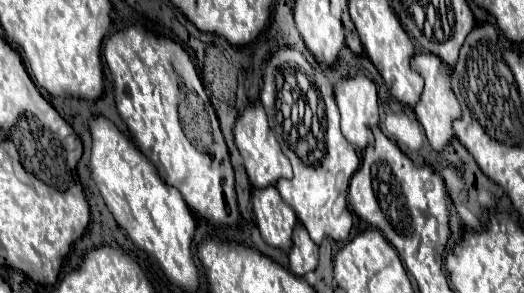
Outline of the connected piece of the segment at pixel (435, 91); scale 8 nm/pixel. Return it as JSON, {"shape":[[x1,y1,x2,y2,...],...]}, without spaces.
{"shape":[[418,53,418,55,414,55,412,57,412,69,416,73,420,73,422,79,424,79,424,91,422,91,422,97,420,97,418,105,414,107,414,113,416,113,418,121,420,121,420,125,424,127,426,139,432,145,432,149,442,151,450,143,450,139,454,137,452,121,462,117,460,103,458,103,458,99,456,99,456,95,454,95,454,91,450,87,450,69,434,53]]}

